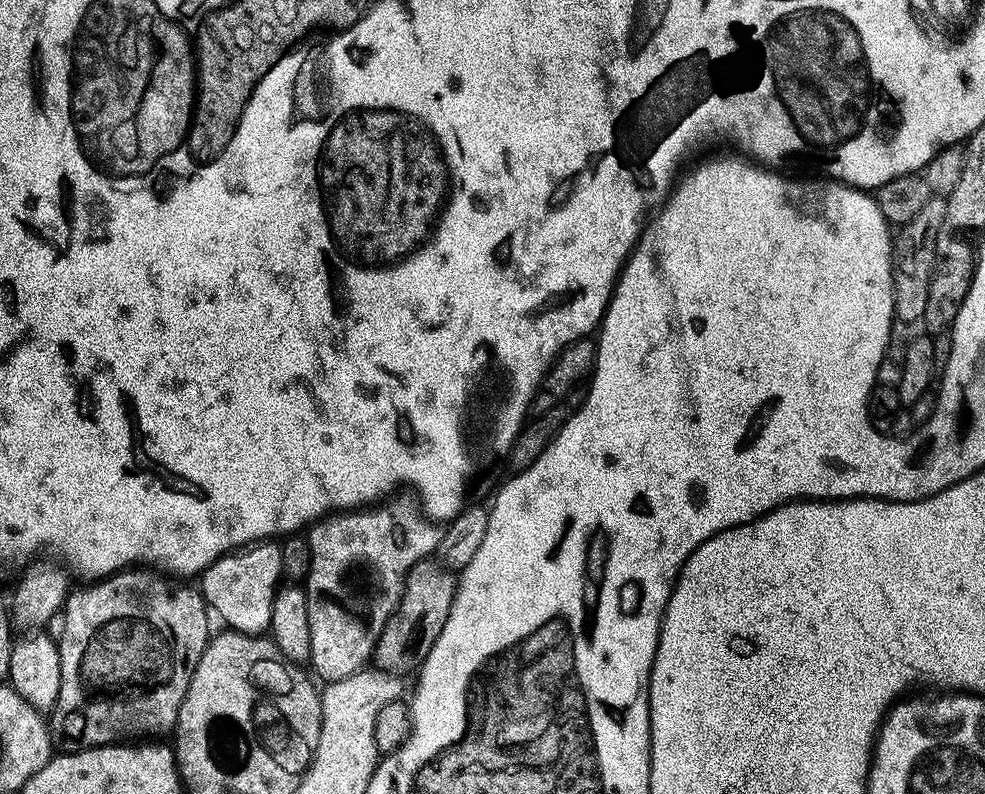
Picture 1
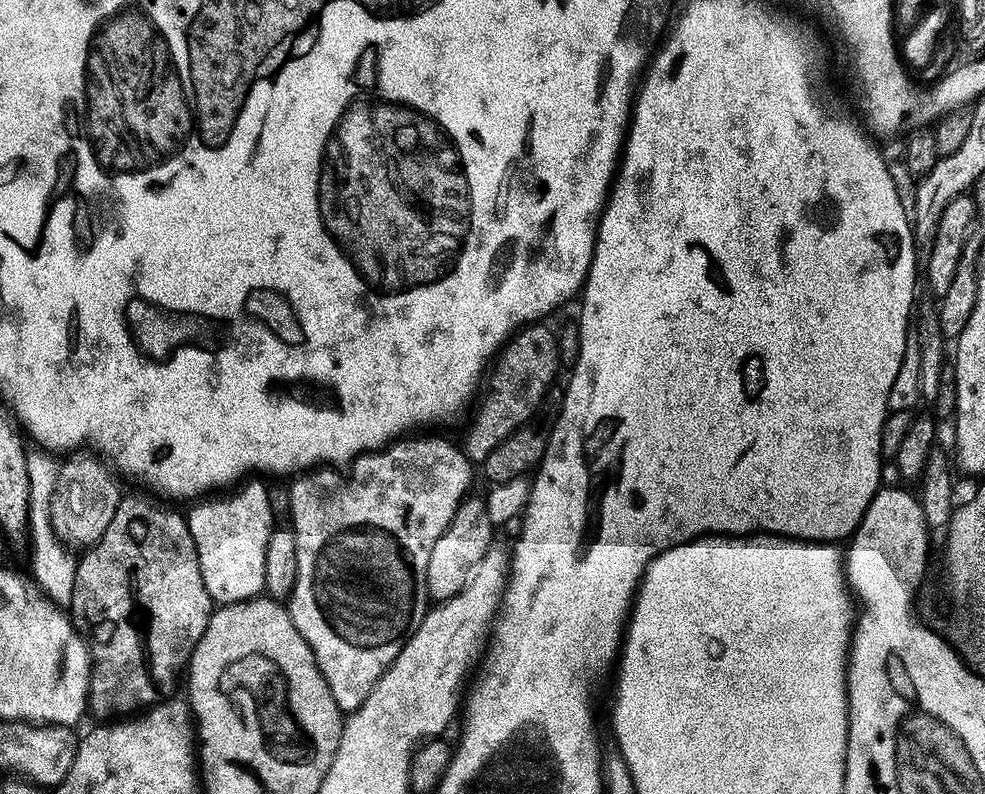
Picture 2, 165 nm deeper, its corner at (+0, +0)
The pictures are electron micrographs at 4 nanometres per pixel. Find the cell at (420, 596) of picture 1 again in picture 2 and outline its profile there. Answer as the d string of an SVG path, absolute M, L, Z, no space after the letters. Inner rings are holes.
M475 494L461 500L450 526L434 542L434 550L430 550L430 562L426 562L426 586L423 591L439 602L454 598L468 585L472 572L482 562L482 558L493 547L492 532L494 525L490 522L483 499Z

